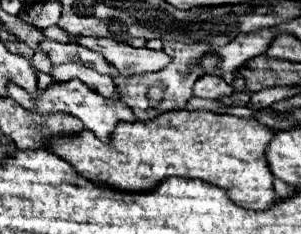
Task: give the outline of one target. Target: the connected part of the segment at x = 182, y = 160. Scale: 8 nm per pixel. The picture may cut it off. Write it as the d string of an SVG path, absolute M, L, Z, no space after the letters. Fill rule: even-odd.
M169 110L147 122L119 122L109 142L101 142L93 132L83 130L83 136L63 136L63 140L51 140L51 150L67 160L81 176L97 184L105 184L127 192L145 192L155 188L163 178L199 178L227 190L229 198L251 210L265 210L275 202L273 176L267 168L265 148L273 138L273 130L257 120L245 120L229 114L215 114L209 110Z

